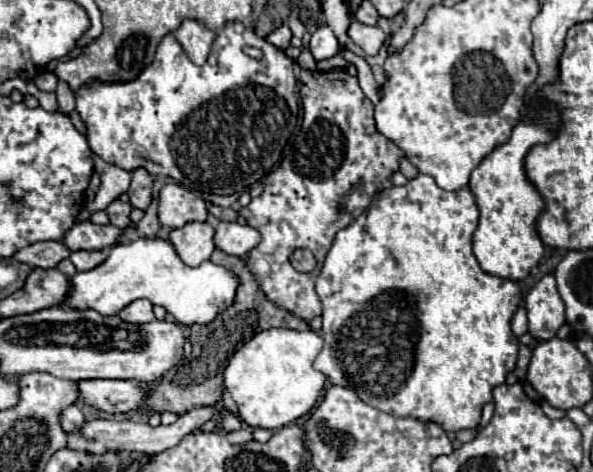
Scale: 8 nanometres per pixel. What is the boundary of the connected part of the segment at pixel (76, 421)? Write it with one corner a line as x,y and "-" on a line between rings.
69,405
69,407
65,407
65,409
61,411
59,419
61,419
61,427
63,427
63,431
75,431
75,427
81,427
81,425
85,423
83,413
81,413
81,409
79,409
77,405

